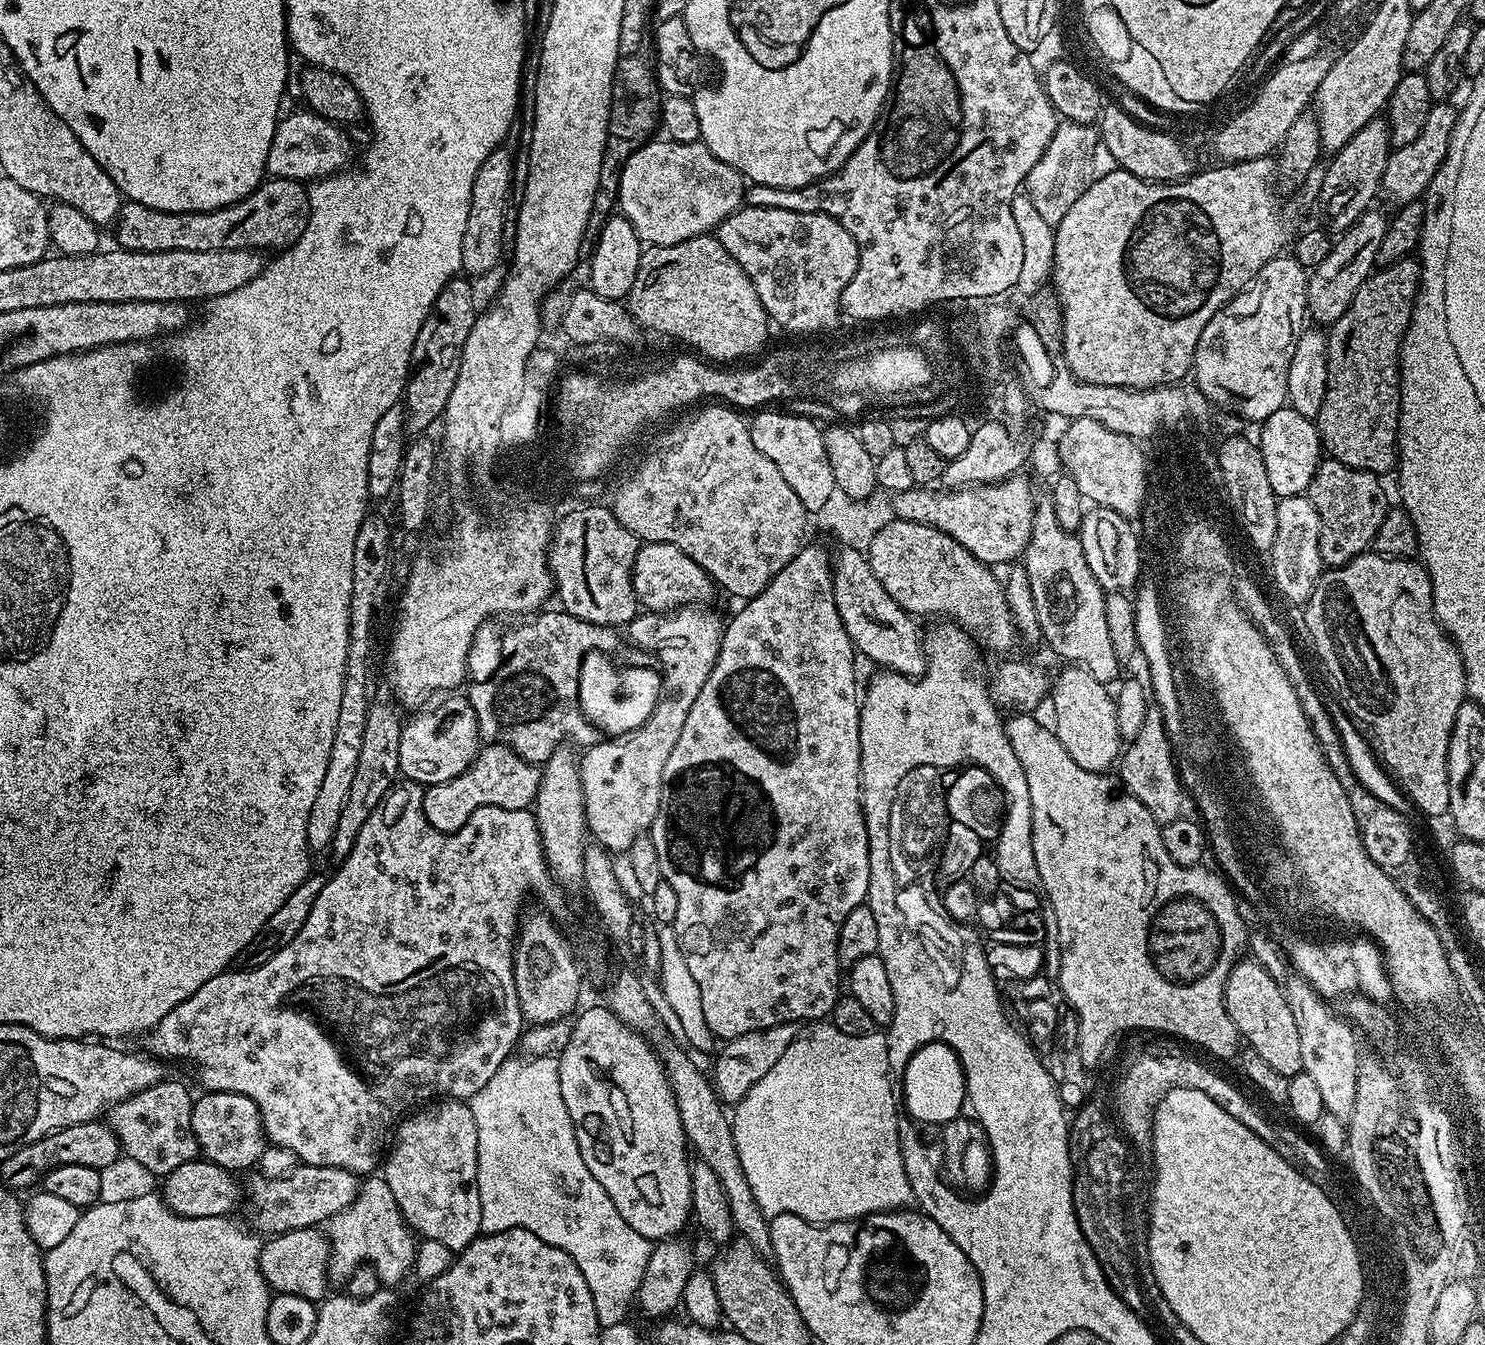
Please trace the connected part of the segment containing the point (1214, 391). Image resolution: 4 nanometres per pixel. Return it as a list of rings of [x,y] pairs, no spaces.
[[[1292,254],[1275,256],[1235,298],[1227,304],[1210,322],[1198,338],[1196,353],[1192,359],[1191,375],[1196,375],[1195,387],[1208,400],[1209,405],[1229,408],[1244,420],[1262,422],[1274,414],[1274,410],[1285,407],[1288,402],[1286,390],[1286,370],[1288,357],[1294,344],[1292,332],[1292,311],[1296,303],[1308,295],[1309,273],[1297,262]]]

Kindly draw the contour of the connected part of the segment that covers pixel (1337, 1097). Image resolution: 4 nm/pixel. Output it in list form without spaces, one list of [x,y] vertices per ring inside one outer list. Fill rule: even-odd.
[[[1297,974],[1289,975],[1282,987],[1286,1002],[1294,1014],[1294,1022],[1298,1022],[1303,1072],[1310,1074],[1310,1079],[1322,1093],[1325,1112],[1346,1122],[1354,1110],[1356,1075],[1362,1059],[1361,1053],[1358,1054],[1356,1050],[1356,1034],[1331,1008],[1333,1005],[1320,996],[1303,977]]]

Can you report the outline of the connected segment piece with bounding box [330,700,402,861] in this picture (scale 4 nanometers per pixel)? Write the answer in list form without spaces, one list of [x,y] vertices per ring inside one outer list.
[[[384,700],[378,701],[377,704],[376,701],[369,703],[366,730],[362,734],[362,750],[358,750],[358,766],[354,769],[350,798],[346,798],[342,818],[338,818],[338,830],[334,830],[334,838],[330,845],[330,852],[336,855],[337,861],[345,860],[350,854],[366,818],[370,818],[370,814],[383,802],[401,775],[398,746],[402,715],[400,716],[401,709],[395,703],[392,704],[387,704]]]

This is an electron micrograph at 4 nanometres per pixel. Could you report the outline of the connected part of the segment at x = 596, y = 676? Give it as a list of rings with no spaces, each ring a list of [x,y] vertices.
[[[589,649],[580,663],[579,704],[582,714],[601,733],[623,736],[648,720],[662,695],[662,676],[644,666],[618,668],[599,649]]]

